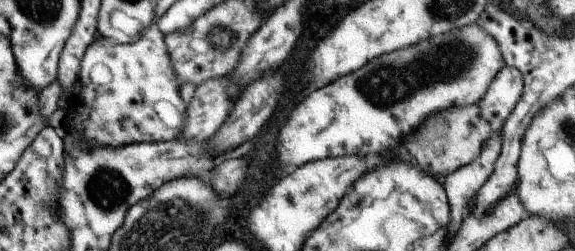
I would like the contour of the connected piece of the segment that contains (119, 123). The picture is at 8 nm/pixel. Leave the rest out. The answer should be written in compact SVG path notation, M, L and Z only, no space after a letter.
M156 23L146 29L134 43L118 45L116 41L97 36L94 43L88 45L80 67L69 104L76 109L76 119L86 145L116 149L132 143L167 142L182 135L187 104L180 95L180 81L174 73L174 65L166 49L165 35Z

